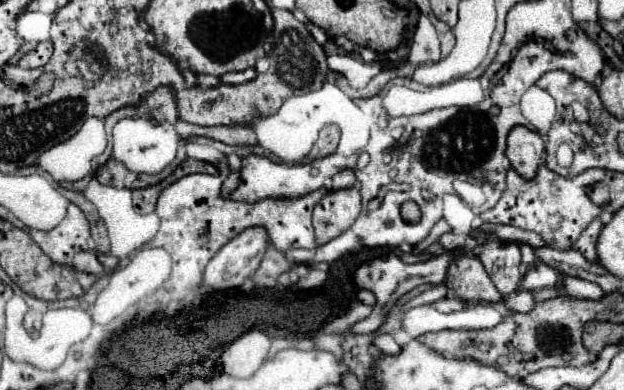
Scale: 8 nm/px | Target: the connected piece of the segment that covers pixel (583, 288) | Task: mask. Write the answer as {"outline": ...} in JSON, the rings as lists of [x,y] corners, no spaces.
{"outline":[[[564,276],[560,284],[564,288],[564,294],[568,294],[568,298],[588,298],[588,300],[604,298],[604,290],[600,286],[596,286],[594,282],[582,280],[582,278]]]}

